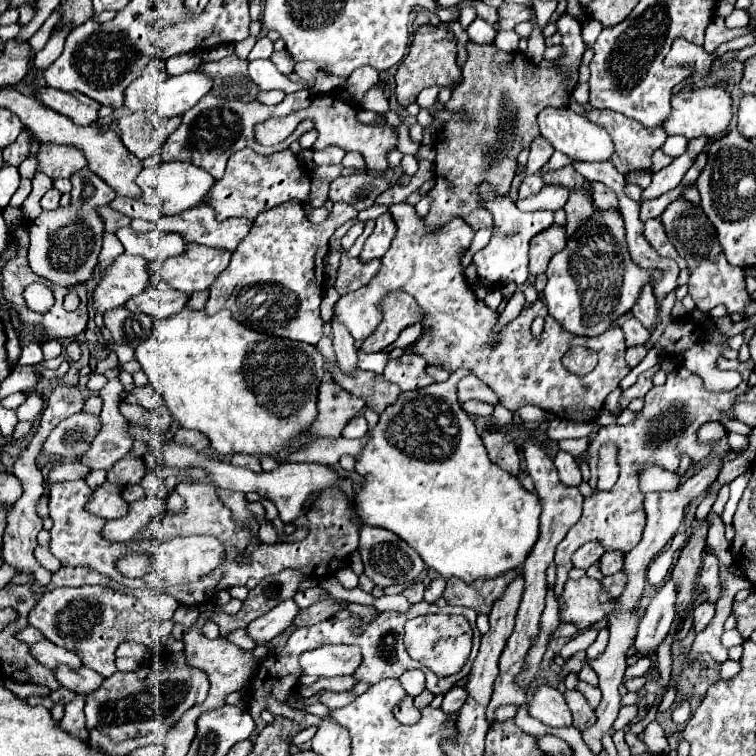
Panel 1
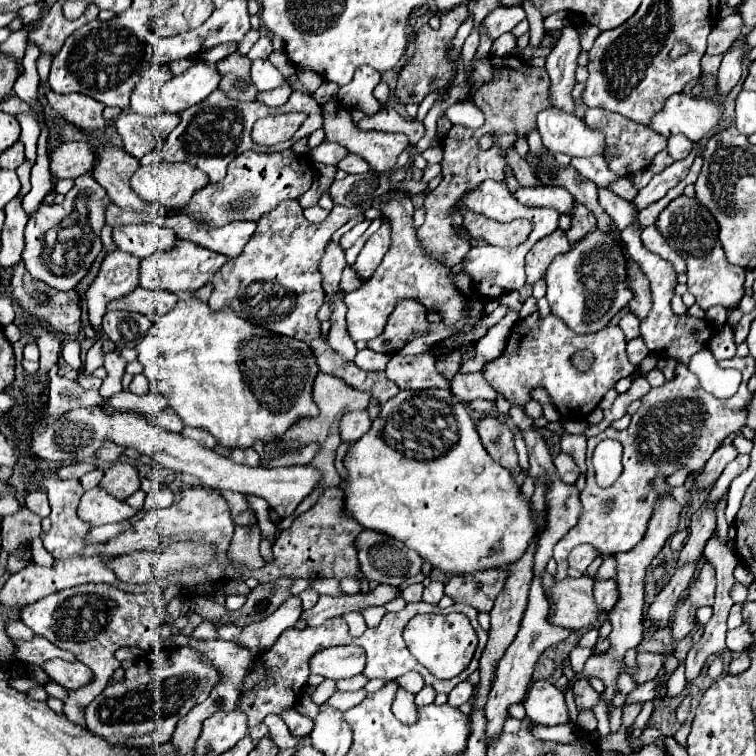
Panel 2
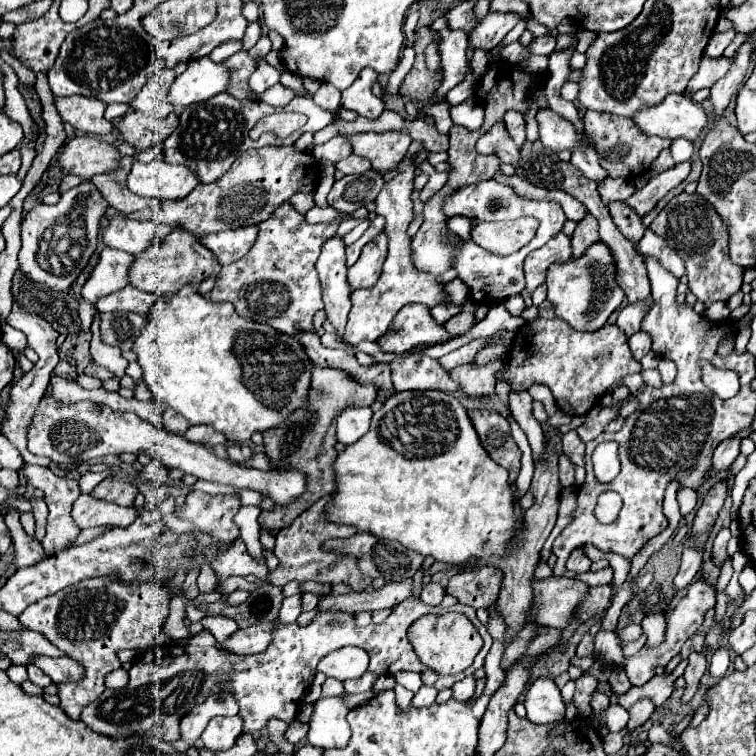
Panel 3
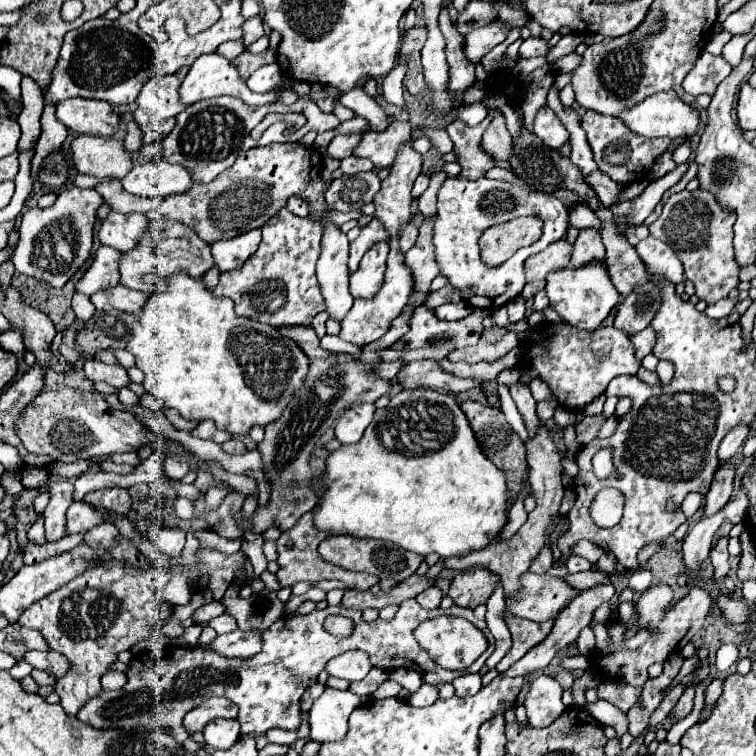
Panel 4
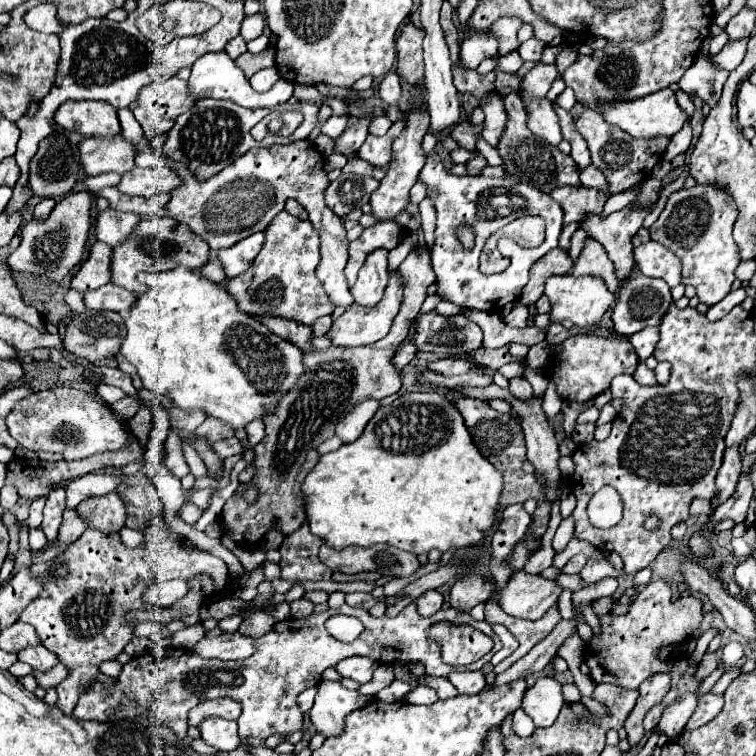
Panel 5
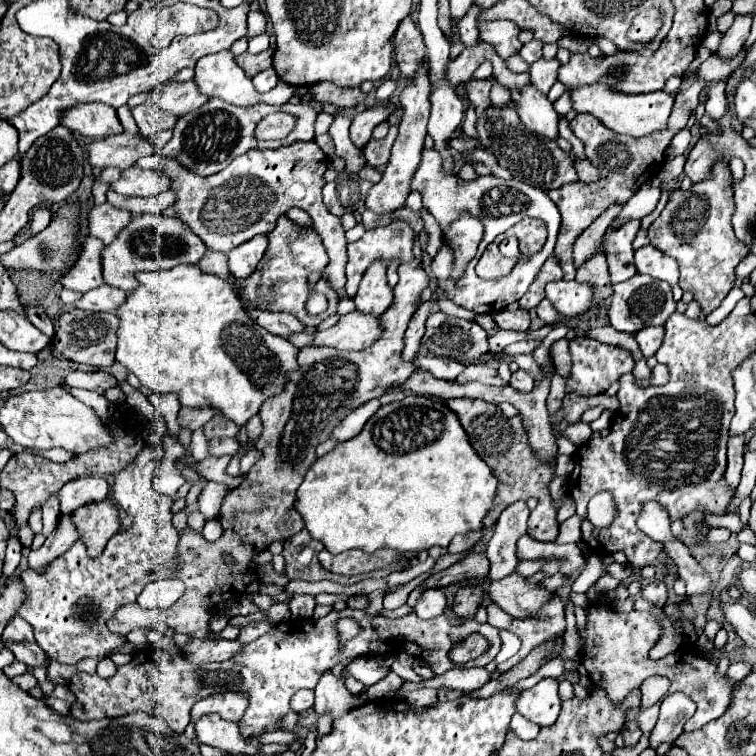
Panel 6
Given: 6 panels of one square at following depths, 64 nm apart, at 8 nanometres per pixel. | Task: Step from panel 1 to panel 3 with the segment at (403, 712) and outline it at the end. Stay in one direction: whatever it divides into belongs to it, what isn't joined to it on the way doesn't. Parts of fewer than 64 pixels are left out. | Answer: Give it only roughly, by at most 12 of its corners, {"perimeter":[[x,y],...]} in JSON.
{"perimeter":[[400,684],[394,686],[400,708],[408,708],[412,702],[412,692]]}

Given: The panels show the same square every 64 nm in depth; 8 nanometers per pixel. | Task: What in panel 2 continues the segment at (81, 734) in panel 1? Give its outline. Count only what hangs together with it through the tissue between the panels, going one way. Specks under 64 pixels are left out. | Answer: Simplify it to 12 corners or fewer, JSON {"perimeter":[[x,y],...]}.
{"perimeter":[[112,584],[64,588],[20,620],[84,662],[64,716],[84,726],[122,646],[150,650],[166,612]]}

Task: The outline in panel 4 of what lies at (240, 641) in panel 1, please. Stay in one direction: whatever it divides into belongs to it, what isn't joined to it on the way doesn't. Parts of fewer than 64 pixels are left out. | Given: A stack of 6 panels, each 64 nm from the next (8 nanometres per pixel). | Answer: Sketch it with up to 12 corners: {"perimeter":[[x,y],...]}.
{"perimeter":[[230,614],[210,622],[218,634],[226,634],[238,628],[236,618]]}

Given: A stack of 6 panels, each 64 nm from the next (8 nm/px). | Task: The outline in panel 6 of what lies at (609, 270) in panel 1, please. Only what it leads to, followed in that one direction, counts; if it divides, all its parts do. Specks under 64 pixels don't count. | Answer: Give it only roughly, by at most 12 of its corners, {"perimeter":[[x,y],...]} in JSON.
{"perimeter":[[576,280],[546,286],[560,314],[592,310],[592,286]]}

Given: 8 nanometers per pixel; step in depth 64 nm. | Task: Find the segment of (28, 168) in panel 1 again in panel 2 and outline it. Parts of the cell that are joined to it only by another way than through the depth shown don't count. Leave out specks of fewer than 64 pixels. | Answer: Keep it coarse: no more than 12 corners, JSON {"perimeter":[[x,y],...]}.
{"perimeter":[[16,114],[22,126],[20,140],[26,158],[36,162],[38,122],[28,114]]}

